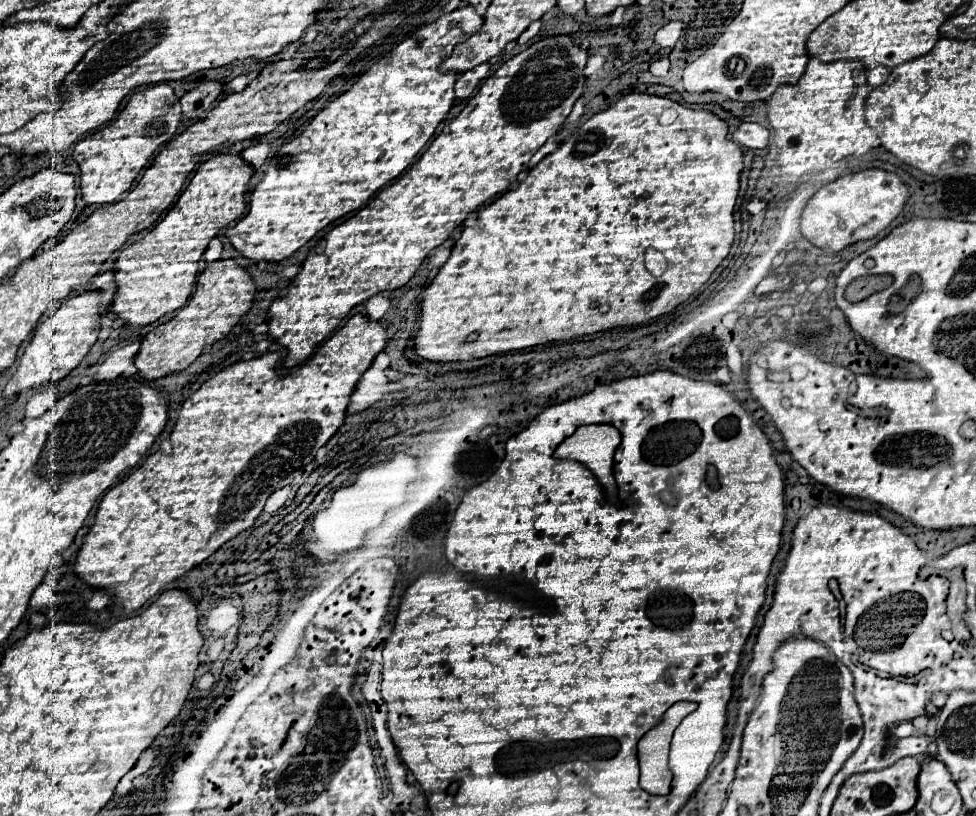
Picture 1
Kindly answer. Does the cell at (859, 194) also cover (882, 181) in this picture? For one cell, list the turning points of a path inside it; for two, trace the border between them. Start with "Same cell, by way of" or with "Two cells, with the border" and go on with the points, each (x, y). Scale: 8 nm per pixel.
Same cell, by way of (881, 180)

